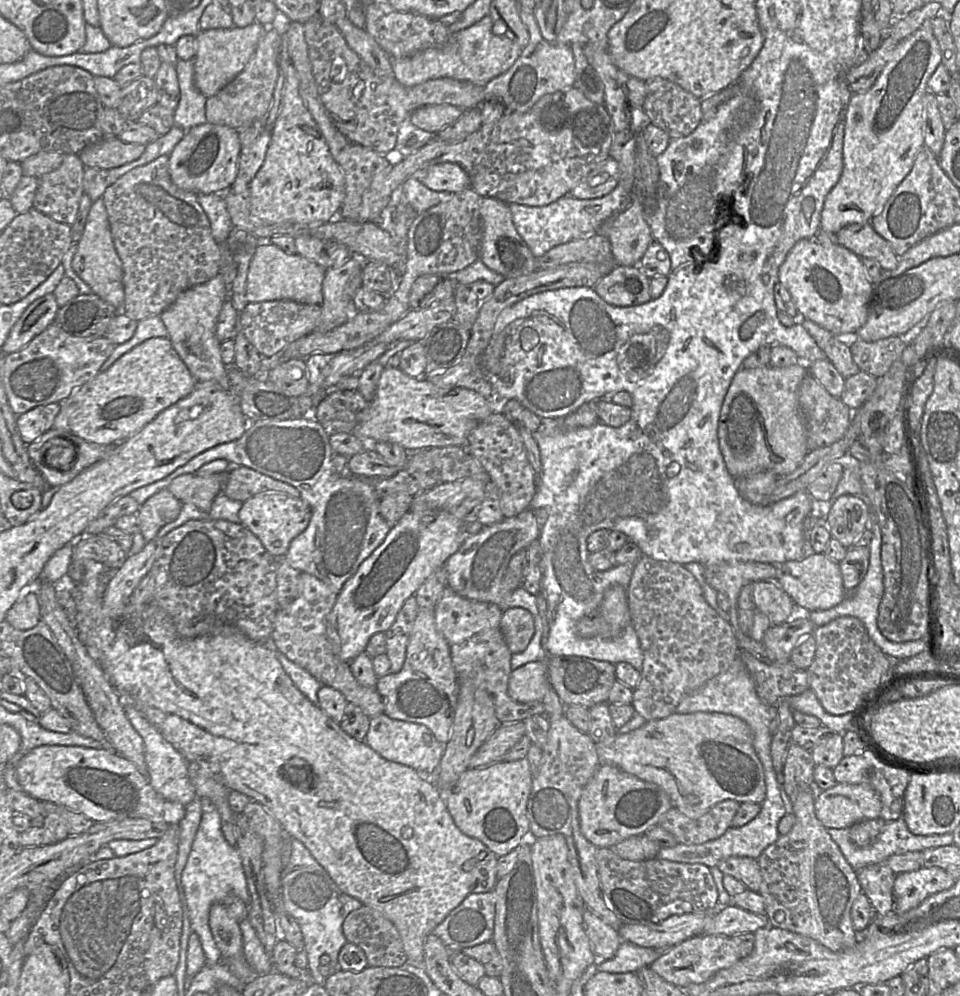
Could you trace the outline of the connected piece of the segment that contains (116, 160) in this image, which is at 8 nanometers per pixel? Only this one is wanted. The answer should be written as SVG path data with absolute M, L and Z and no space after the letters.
M105 137L79 152L85 167L111 169L137 160L145 151L145 145L125 143L118 137Z

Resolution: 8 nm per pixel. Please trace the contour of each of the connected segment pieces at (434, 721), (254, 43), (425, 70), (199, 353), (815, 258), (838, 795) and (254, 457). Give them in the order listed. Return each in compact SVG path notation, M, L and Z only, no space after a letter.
M418 607L402 669L379 677L375 689L383 700L385 715L426 726L441 743L449 740L458 700L458 679L449 645L436 628L434 609Z
M254 22L246 27L200 31L196 36L197 53L194 61L194 82L205 97L211 97L231 82L245 67L255 52L266 27Z
M488 14L477 23L451 33L442 47L429 48L405 58L390 58L394 77L405 87L413 87L438 78L469 81L484 87L488 81L506 72L523 50L514 39L506 35L494 34L492 28L493 20Z
M220 274L205 283L183 291L176 300L159 315L168 332L174 350L188 368L196 382L216 381L229 389L226 364L220 355L220 341L215 335L217 317L228 299L228 287Z
M815 238L799 240L779 267L778 281L790 293L801 319L815 322L834 336L855 336L866 323L873 285L868 280L861 258L839 244L824 246Z
M836 783L814 801L817 819L829 829L850 828L863 820L880 817L879 794L868 785Z
M312 416L279 421L249 421L238 439L197 454L166 477L142 486L129 495L141 506L157 492L167 489L174 478L194 473L203 464L216 459L225 459L231 466L246 466L288 483L300 492L300 498L309 504L312 515L306 529L291 541L282 558L291 567L315 576L339 594L360 564L384 541L391 527L379 513L380 499L375 493L372 479L335 470L332 464L335 453L330 446L329 436Z

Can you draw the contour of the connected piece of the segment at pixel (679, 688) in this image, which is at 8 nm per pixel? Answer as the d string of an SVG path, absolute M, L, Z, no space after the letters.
M644 556L635 564L632 578L627 588L628 607L631 616L631 624L638 636L640 647L643 652L643 666L640 672L640 680L633 690L632 705L636 713L645 718L646 721L664 719L674 713L676 707L682 699L693 693L695 690L704 685L711 678L728 670L732 662L738 656L738 646L733 633L733 629L728 621L722 619L717 612L706 602L702 588L698 581L683 565L659 561L654 558Z

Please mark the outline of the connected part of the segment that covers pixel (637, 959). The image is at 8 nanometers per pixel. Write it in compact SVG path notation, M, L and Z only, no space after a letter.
M622 941L613 958L597 962L597 971L637 973L639 969L650 966L659 957L660 954L657 949L641 947L632 942Z

